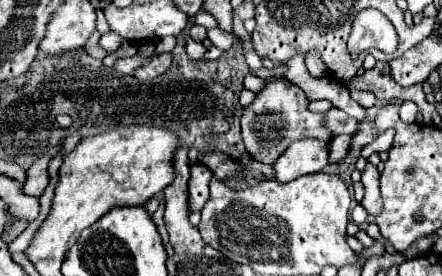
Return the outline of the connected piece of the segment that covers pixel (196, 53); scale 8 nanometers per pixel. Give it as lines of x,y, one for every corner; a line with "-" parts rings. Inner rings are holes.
185,36
185,50
187,50
187,54
189,54
191,60
195,60
195,62
205,60
207,48
201,42
195,42
191,36

